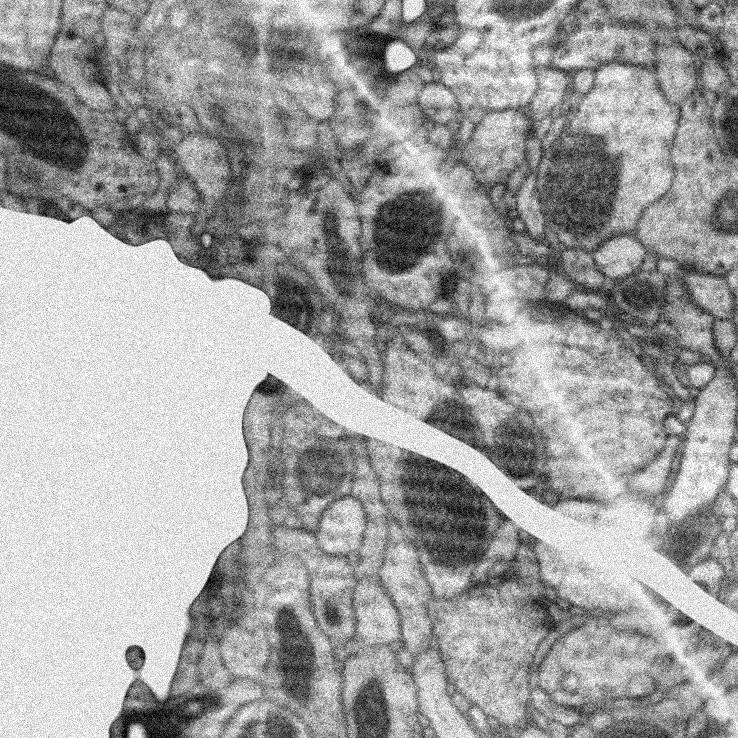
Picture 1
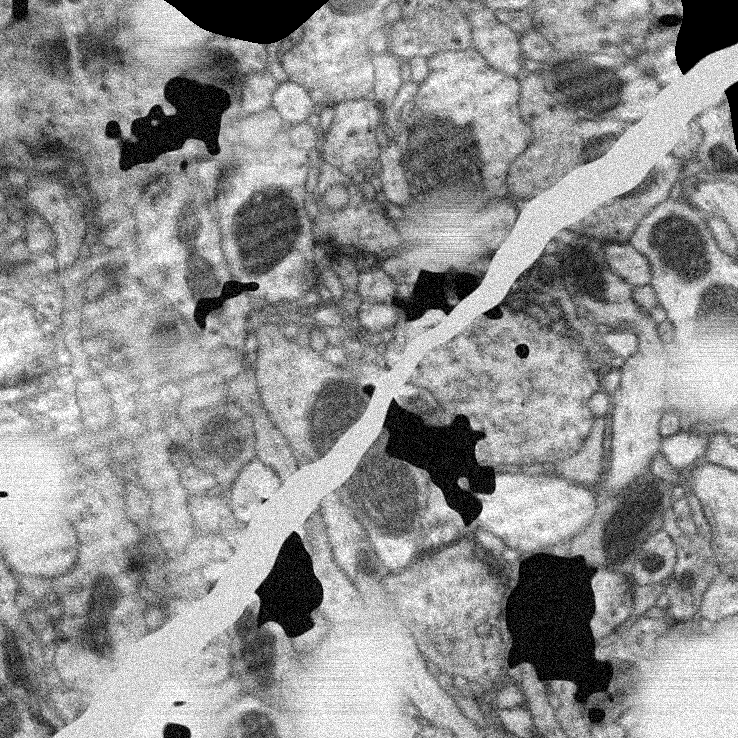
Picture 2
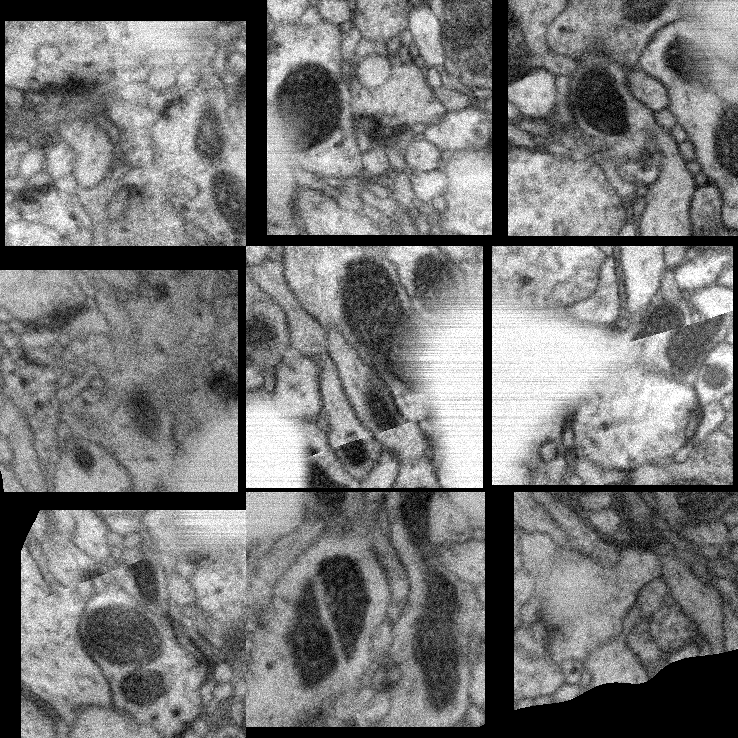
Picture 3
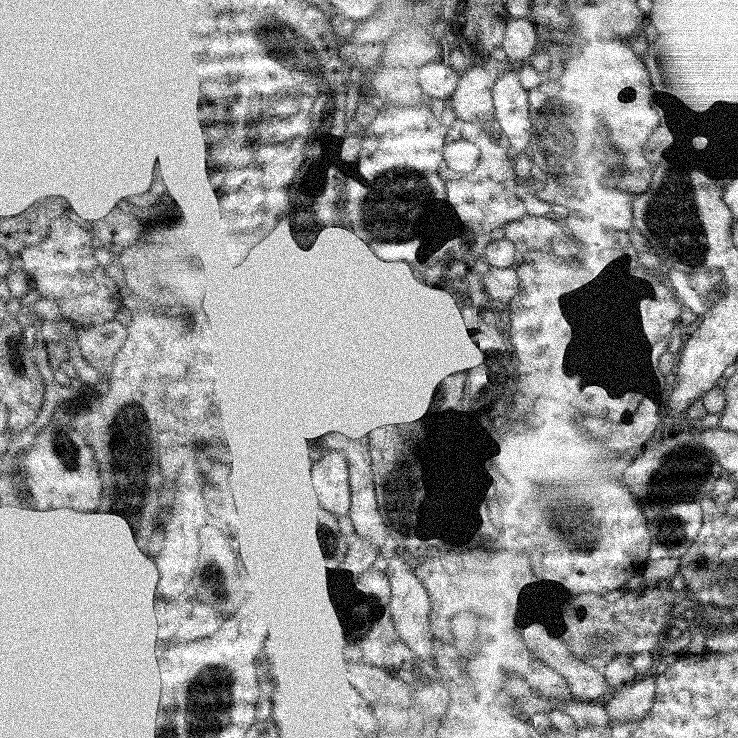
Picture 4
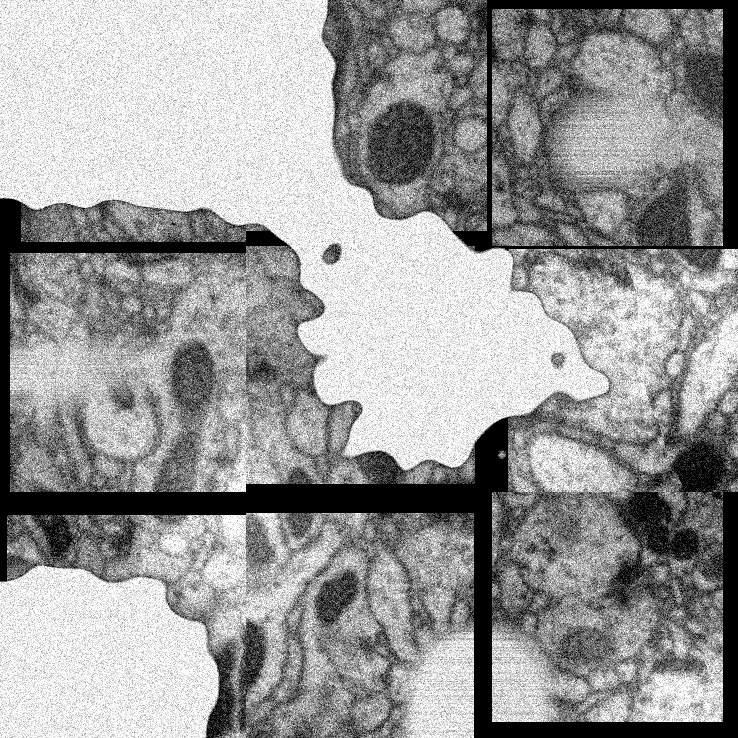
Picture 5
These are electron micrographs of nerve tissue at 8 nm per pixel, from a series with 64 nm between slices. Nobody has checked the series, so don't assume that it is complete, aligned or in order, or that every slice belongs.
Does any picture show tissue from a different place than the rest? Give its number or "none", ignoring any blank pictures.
none

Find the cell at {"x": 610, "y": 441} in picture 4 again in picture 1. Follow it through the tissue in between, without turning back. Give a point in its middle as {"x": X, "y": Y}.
{"x": 651, "y": 482}

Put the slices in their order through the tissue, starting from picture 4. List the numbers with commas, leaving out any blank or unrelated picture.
4, 5, 3, 2, 1

